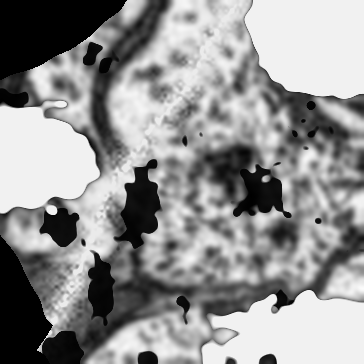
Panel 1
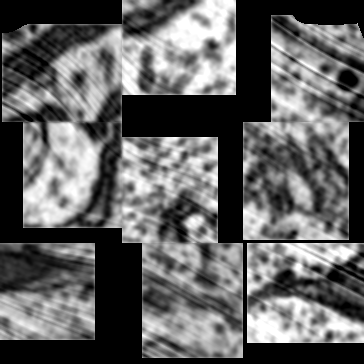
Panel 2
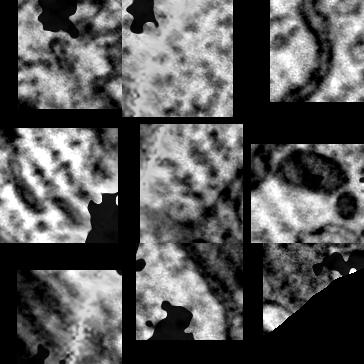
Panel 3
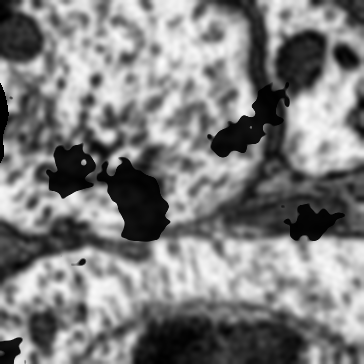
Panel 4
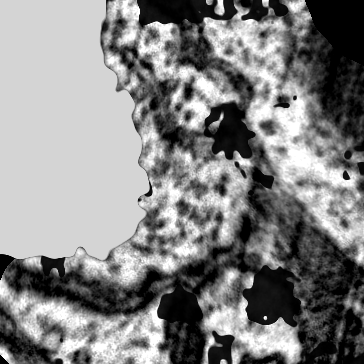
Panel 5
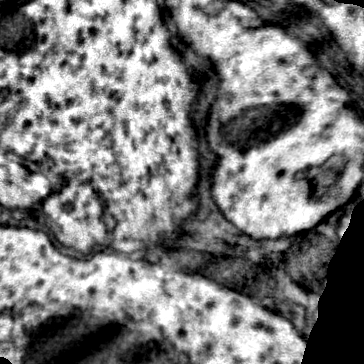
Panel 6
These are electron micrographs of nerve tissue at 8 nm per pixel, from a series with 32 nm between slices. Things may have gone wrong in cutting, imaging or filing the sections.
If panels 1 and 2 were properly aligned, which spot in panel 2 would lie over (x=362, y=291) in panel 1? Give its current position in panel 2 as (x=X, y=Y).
(x=274, y=333)

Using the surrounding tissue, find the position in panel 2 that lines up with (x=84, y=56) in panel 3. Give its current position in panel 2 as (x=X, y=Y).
(x=260, y=220)

